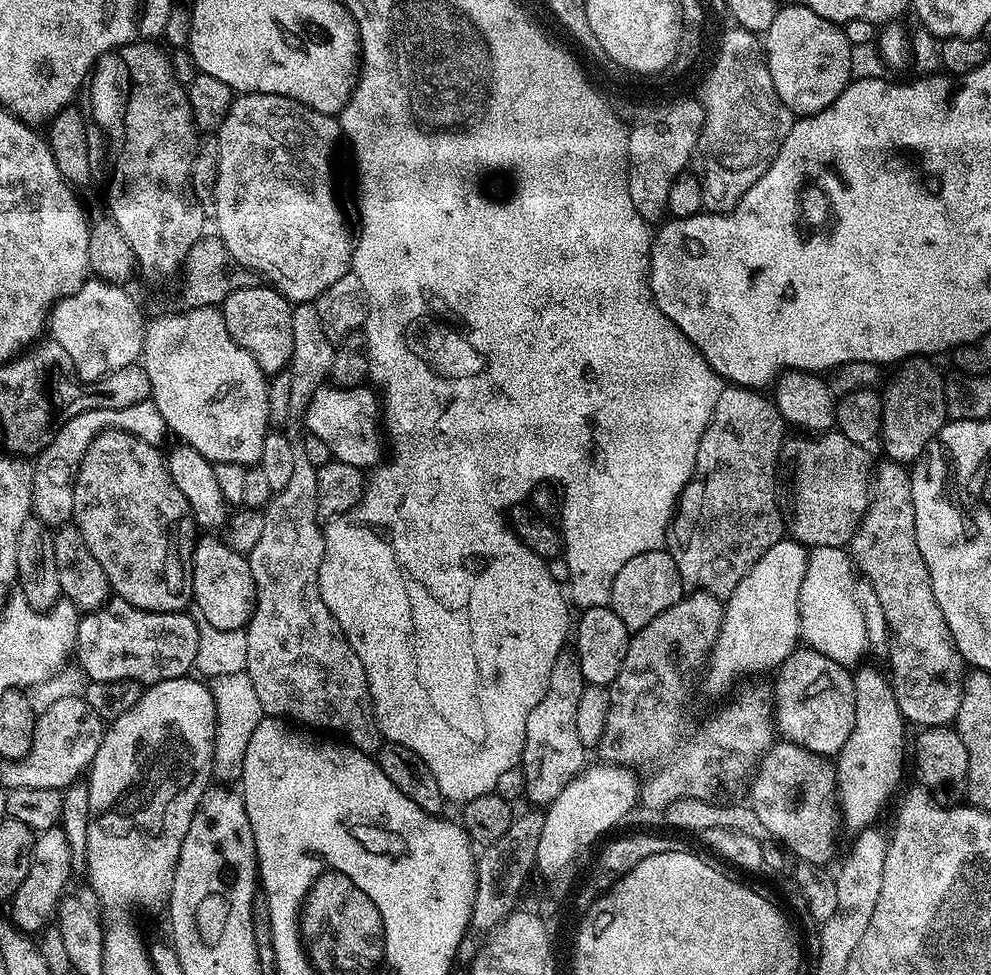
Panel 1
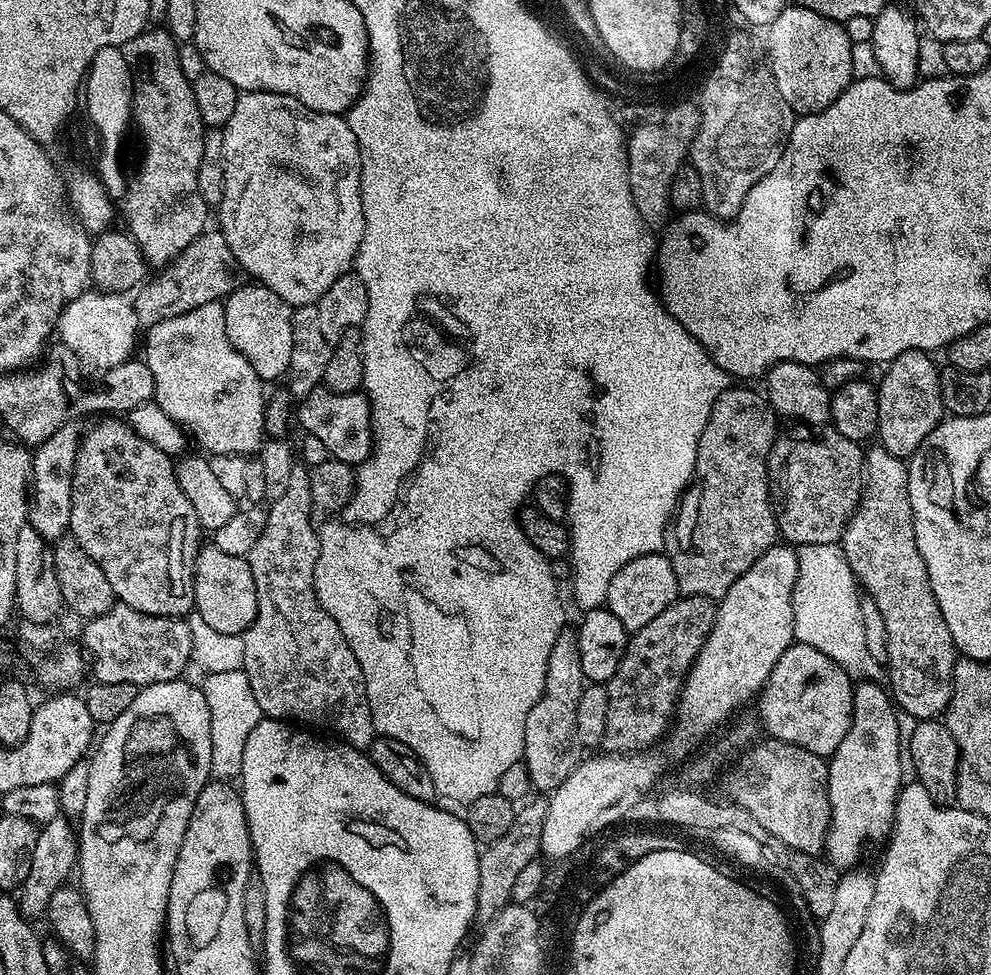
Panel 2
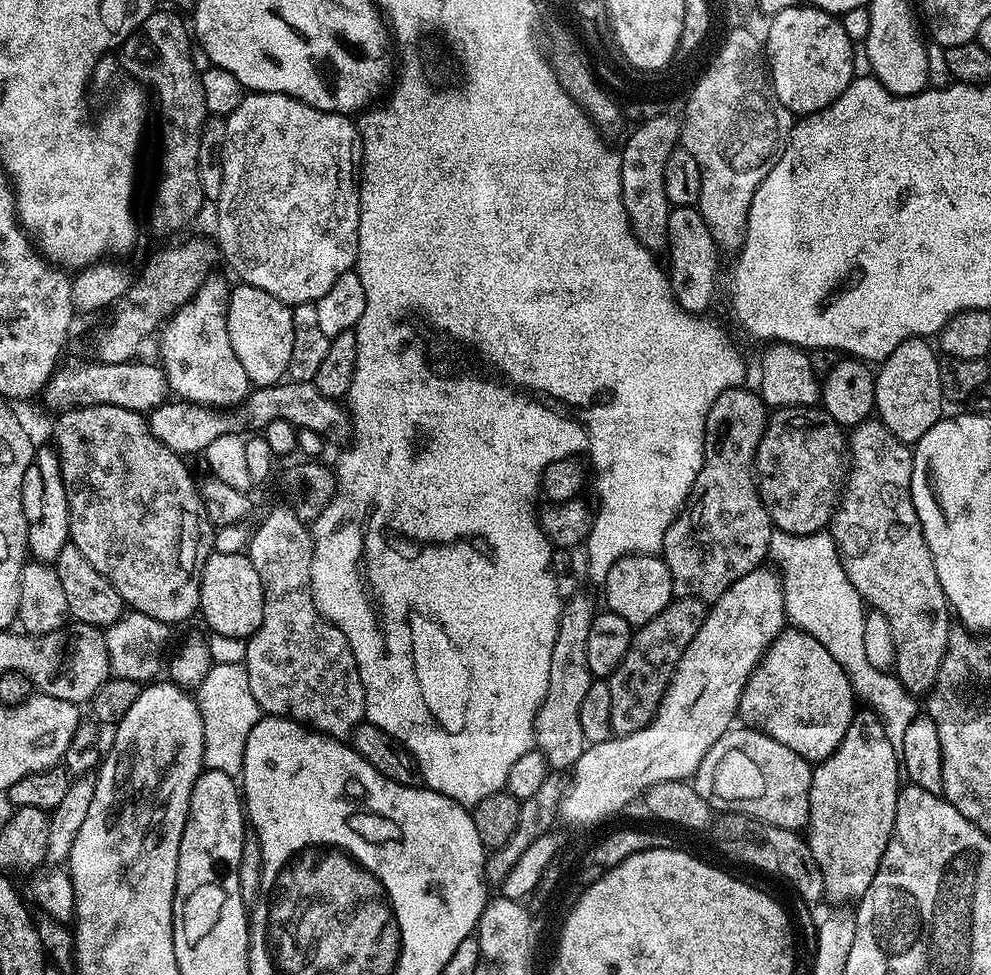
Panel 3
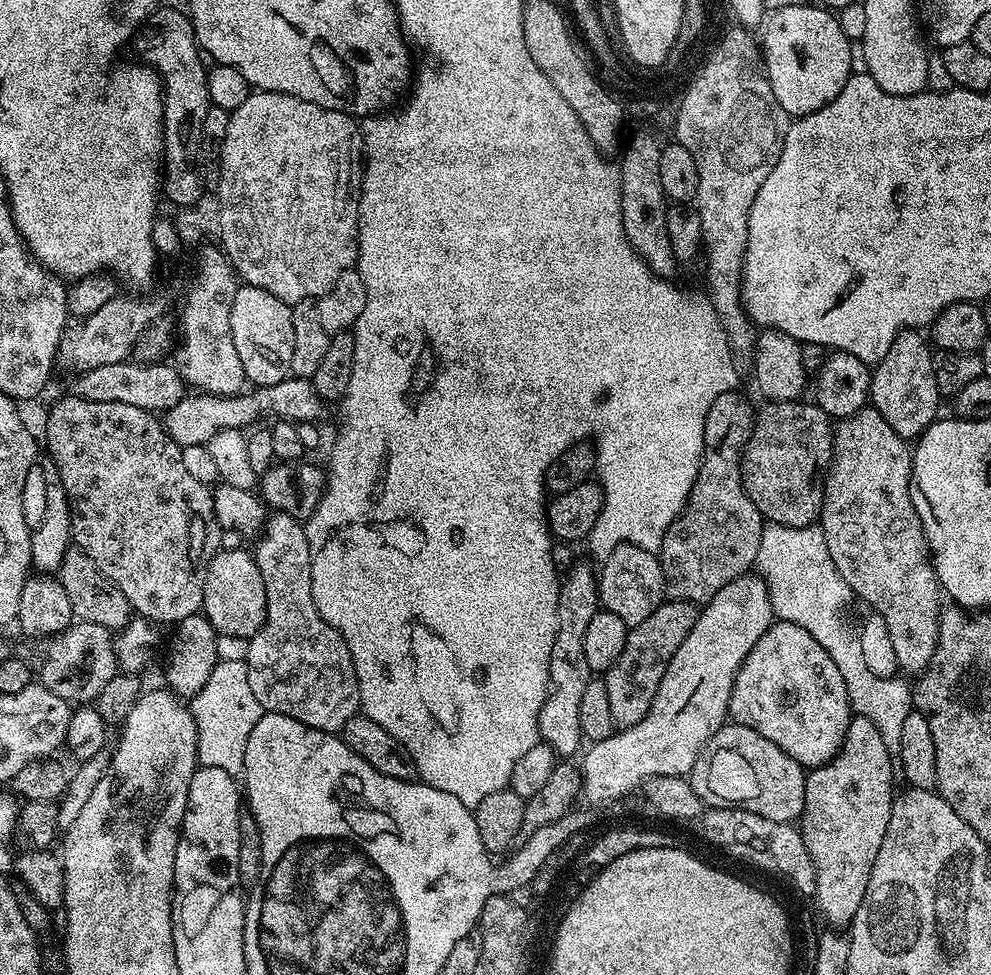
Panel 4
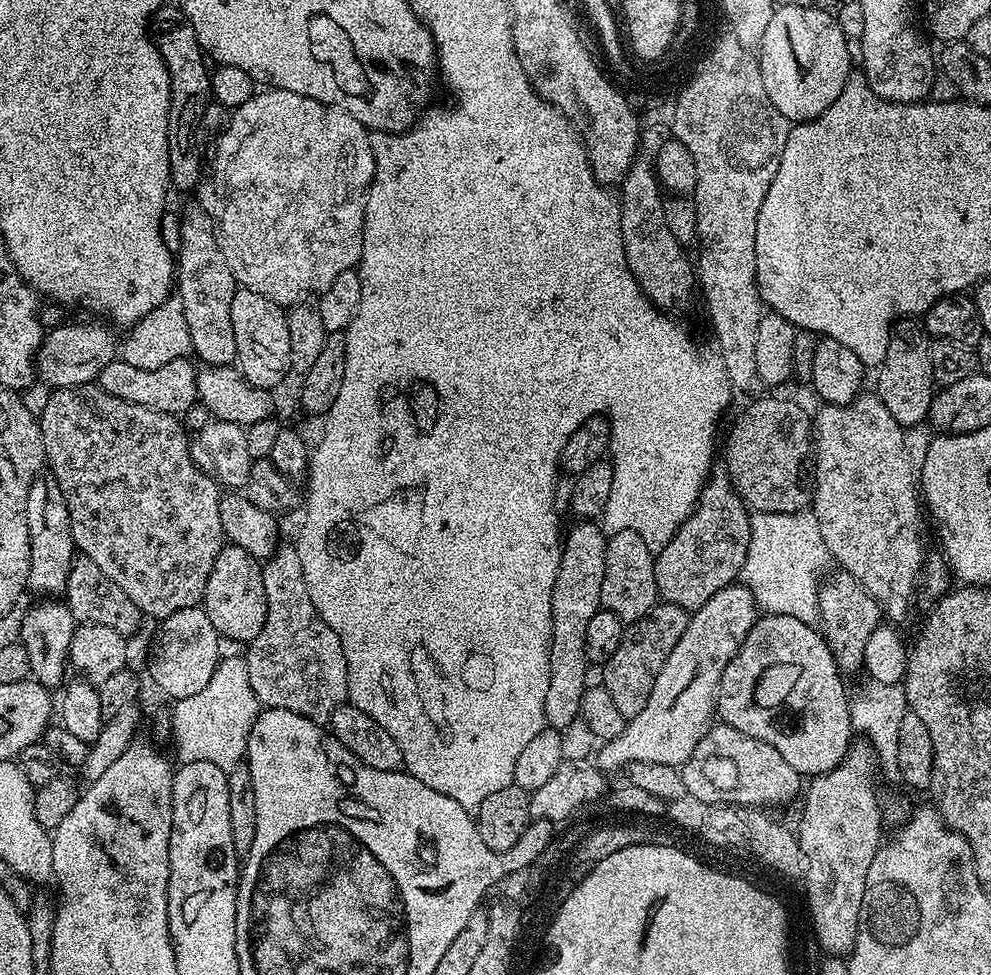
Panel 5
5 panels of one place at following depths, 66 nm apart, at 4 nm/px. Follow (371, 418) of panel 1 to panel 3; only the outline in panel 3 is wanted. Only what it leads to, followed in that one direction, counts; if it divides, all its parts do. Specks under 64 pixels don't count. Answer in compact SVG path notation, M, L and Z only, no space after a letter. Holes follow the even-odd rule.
M281 382L272 384L269 388L253 387L248 393L243 405L244 424L248 428L263 430L270 422L285 420L298 430L314 430L314 434L324 437L329 445L340 444L353 435L353 418L349 409L341 401L326 398L317 390L315 383L297 384L295 382Z

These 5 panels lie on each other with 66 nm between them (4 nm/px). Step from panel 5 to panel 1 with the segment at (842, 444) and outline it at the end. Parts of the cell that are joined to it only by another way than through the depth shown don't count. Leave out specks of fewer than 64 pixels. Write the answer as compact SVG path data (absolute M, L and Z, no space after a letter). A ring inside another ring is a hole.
M884 462L881 468L879 465L875 469L872 500L862 518L860 529L852 539L850 555L859 575L868 580L870 586L874 586L874 594L878 594L878 602L882 602L882 611L886 613L888 623L886 663L892 667L890 679L894 698L898 698L898 710L902 710L909 725L920 724L921 729L951 725L956 719L960 699L964 693L966 665L952 641L950 626L946 626L946 618L942 618L938 598L934 598L934 590L930 586L930 574L926 570L926 562L918 550L918 538L914 526L912 477L905 465Z

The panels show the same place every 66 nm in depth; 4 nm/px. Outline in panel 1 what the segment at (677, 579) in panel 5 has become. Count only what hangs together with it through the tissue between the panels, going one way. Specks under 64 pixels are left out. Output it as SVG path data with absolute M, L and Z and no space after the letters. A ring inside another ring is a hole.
M724 387L722 394L718 398L718 403L714 406L714 414L698 442L698 458L692 471L692 479L684 487L684 491L680 493L674 519L670 525L670 551L674 562L678 566L678 574L682 578L684 585L689 589L709 592L711 596L727 598L734 590L734 586L738 586L738 582L742 582L742 578L746 578L750 566L754 566L754 562L758 562L758 558L762 558L762 554L766 554L766 550L770 550L770 546L774 546L779 540L785 539L786 516L782 511L781 501L780 504L776 501L776 476L778 480L780 452L784 449L784 441L786 439L784 431L786 431L786 425L782 414L769 397L767 400L764 394L748 388Z

